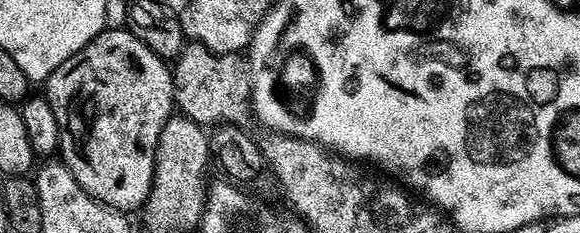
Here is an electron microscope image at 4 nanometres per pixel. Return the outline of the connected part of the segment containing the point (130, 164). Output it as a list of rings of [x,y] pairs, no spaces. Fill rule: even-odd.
[[[119,26],[120,28],[113,27],[104,29],[97,37],[93,37],[93,41],[89,41],[89,45],[85,45],[85,49],[73,53],[73,57],[69,57],[69,61],[65,61],[65,65],[61,65],[50,75],[45,81],[45,88],[47,87],[45,97],[49,101],[49,105],[53,105],[53,113],[57,116],[59,151],[61,152],[62,162],[73,173],[77,185],[81,185],[81,189],[85,189],[85,193],[89,197],[93,197],[97,202],[103,203],[107,207],[112,207],[114,211],[132,213],[131,211],[138,212],[149,197],[149,189],[155,172],[157,141],[161,137],[161,129],[165,129],[168,119],[172,118],[173,108],[175,107],[175,81],[172,68],[162,57],[155,55],[153,49],[146,47],[135,34],[122,26]]]

